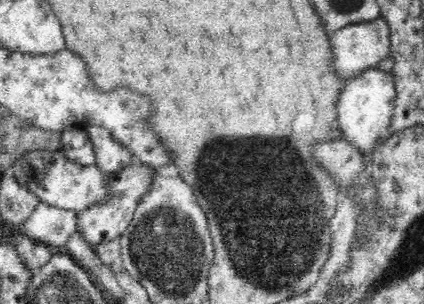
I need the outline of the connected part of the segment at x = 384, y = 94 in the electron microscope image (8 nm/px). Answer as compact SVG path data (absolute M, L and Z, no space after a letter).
M378 66L362 70L356 77L344 81L344 88L336 99L335 123L342 137L359 152L369 155L380 139L389 135L397 100L395 75L379 69Z

